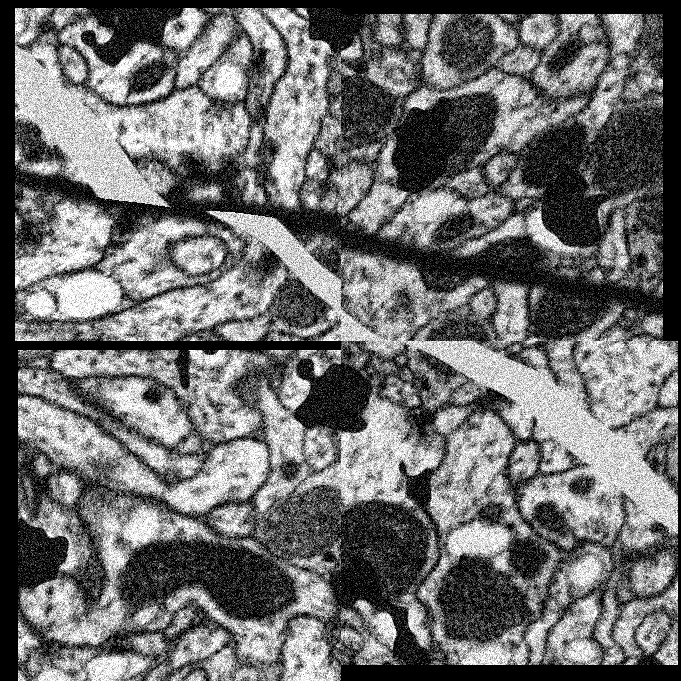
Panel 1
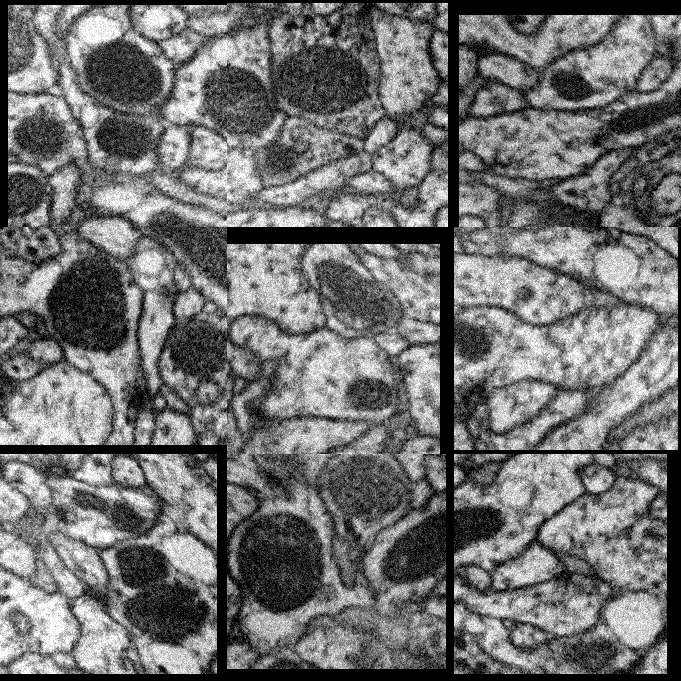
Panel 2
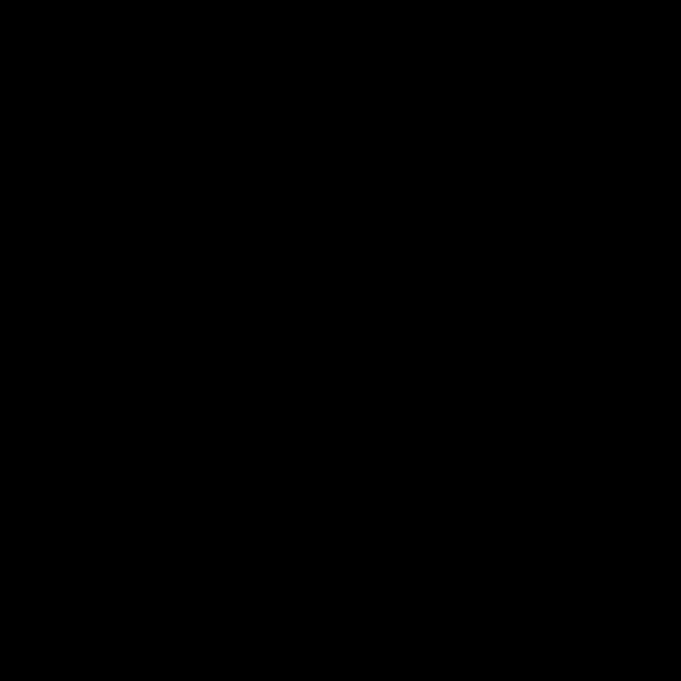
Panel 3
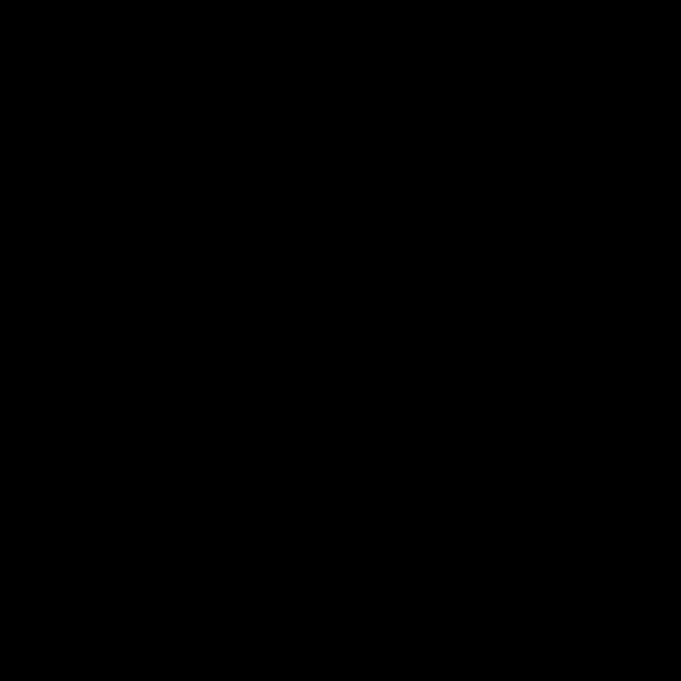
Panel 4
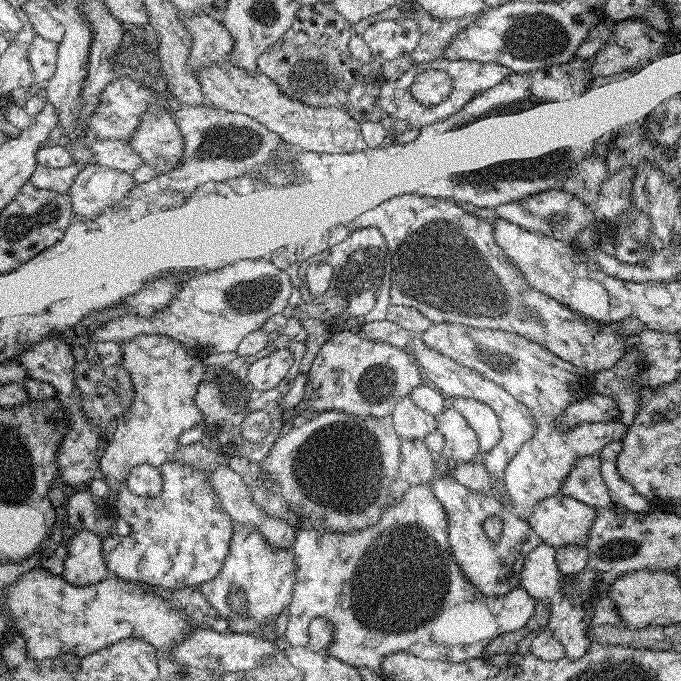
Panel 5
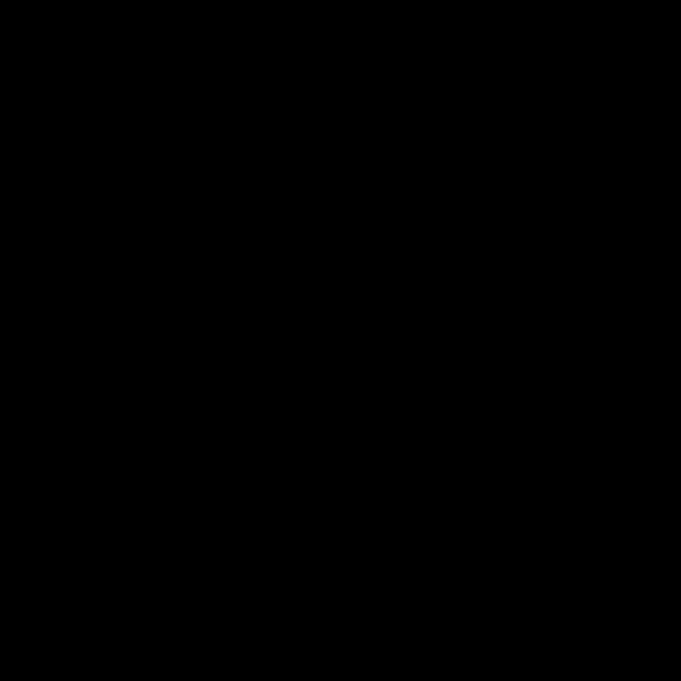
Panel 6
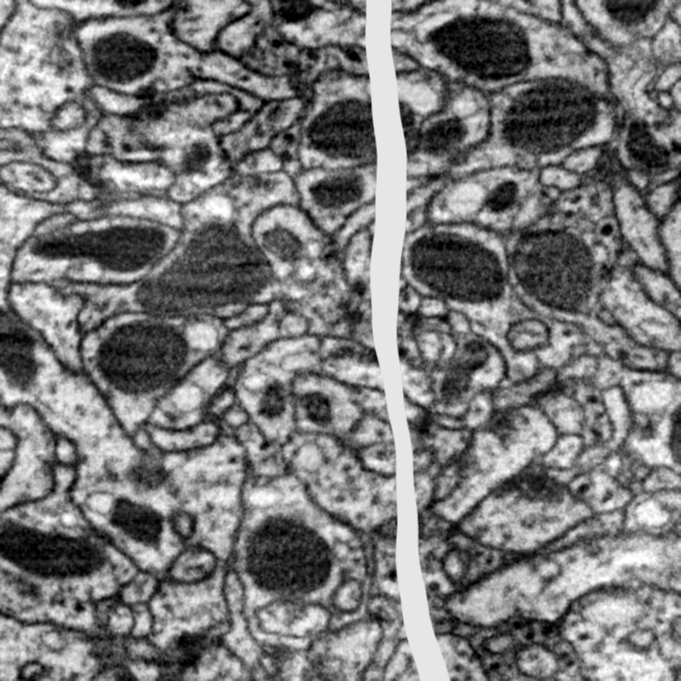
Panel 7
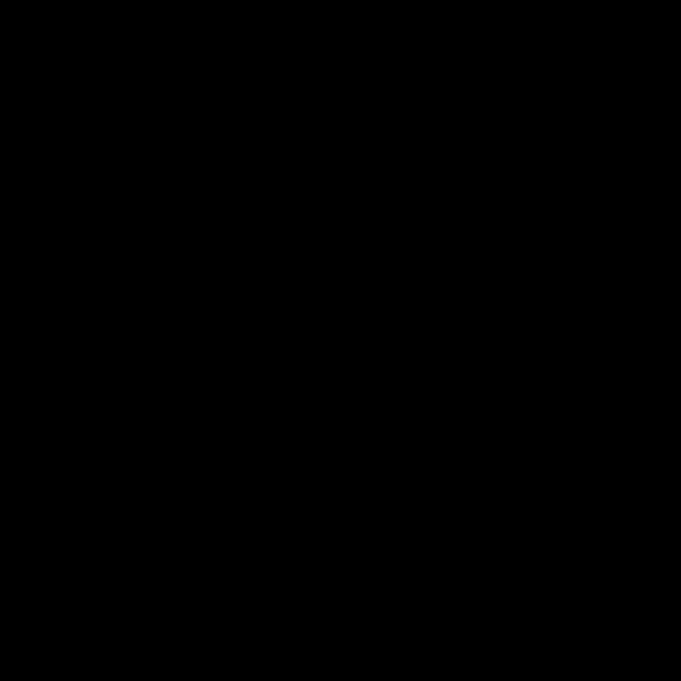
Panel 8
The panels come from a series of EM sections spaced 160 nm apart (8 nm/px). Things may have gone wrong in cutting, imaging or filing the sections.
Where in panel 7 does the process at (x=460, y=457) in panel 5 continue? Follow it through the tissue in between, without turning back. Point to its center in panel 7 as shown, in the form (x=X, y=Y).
(x=166, y=441)

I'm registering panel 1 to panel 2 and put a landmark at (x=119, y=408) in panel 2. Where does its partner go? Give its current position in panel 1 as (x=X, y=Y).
(x=562, y=357)

